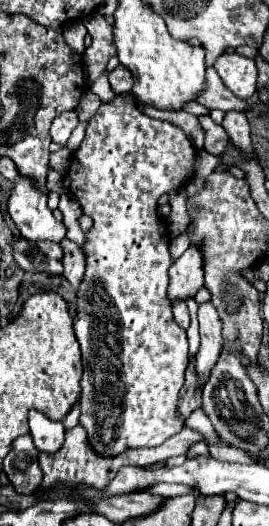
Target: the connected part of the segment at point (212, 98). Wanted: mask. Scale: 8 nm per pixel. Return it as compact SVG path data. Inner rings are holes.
M208 67L206 70L206 94L202 94L202 106L206 108L218 108L224 112L230 110L240 110L246 112L248 104L242 98L234 98L234 94L230 94L230 90L226 90L226 86L222 86L222 80L218 78L214 67Z

